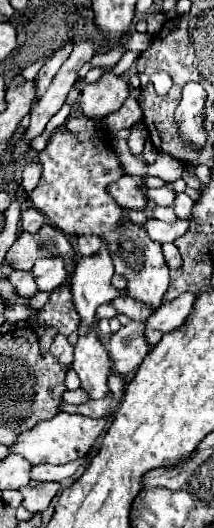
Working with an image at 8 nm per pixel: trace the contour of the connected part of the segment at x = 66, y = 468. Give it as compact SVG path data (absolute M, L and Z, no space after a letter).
M88 455L77 459L63 466L53 466L53 464L37 464L31 468L31 480L39 480L39 482L61 482L69 476L75 474L75 470L79 468L88 458Z

